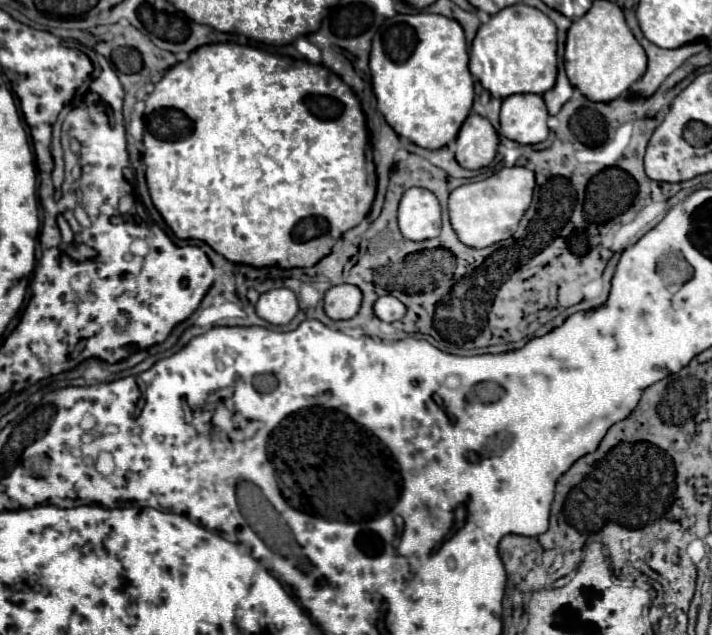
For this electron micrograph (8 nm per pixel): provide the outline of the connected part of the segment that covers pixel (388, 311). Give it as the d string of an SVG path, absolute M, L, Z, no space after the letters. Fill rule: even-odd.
M389 294L389 296L381 296L375 300L373 312L383 322L397 322L405 314L405 306L401 306L401 302Z

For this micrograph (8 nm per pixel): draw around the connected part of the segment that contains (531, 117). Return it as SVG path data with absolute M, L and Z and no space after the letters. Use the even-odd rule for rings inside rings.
M517 94L503 100L501 128L509 140L519 144L543 142L549 136L547 118L549 112L539 94Z

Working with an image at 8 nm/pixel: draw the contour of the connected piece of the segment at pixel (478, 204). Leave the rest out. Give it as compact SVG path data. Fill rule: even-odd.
M513 166L503 168L497 174L455 188L449 196L449 216L457 238L469 248L487 248L501 240L507 240L517 230L519 220L531 204L535 188L535 174L529 168Z

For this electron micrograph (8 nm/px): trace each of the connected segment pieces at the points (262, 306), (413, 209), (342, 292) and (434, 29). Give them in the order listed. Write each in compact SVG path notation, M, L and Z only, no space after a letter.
M275 288L259 296L255 310L263 320L275 326L283 326L283 324L289 324L291 318L297 314L299 304L297 304L297 296L293 294L293 290Z
M407 190L399 202L399 230L407 240L429 240L441 232L441 206L429 190Z
M339 284L325 292L325 314L333 320L349 320L359 312L361 290L351 284Z
M427 12L385 20L373 38L369 68L377 110L401 138L427 150L455 140L473 106L467 40L457 20Z

